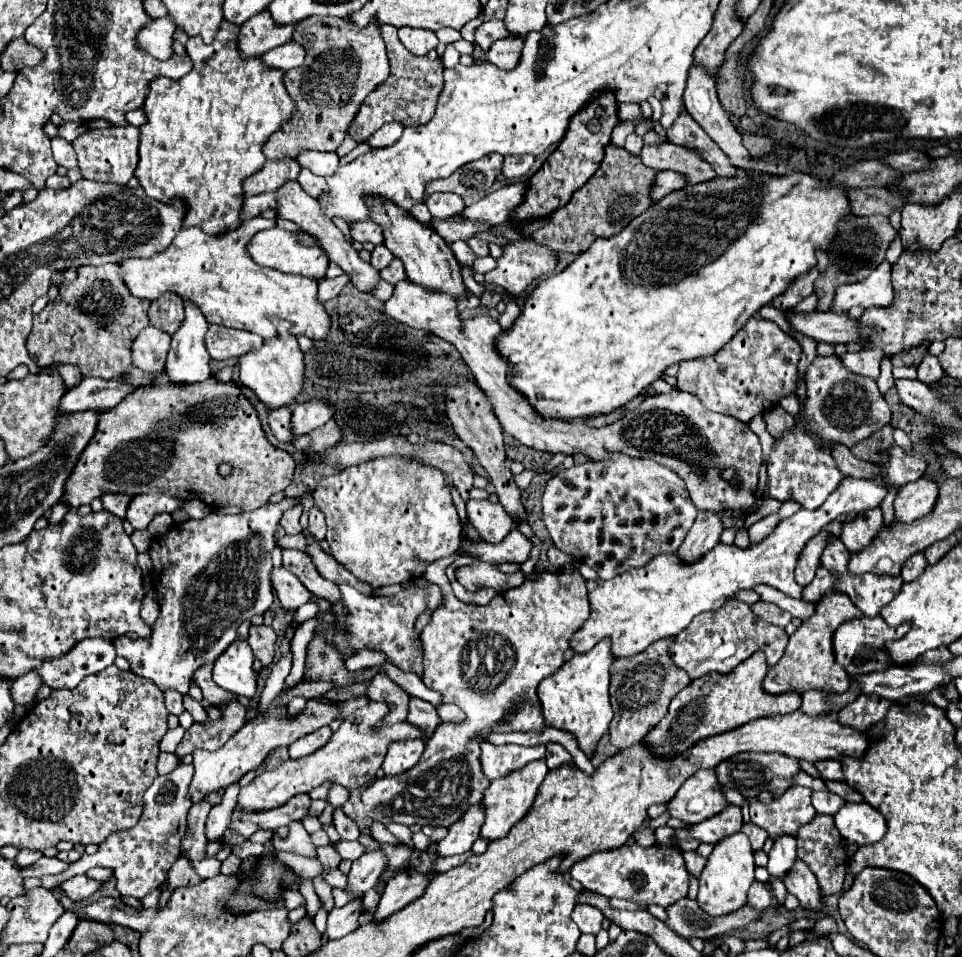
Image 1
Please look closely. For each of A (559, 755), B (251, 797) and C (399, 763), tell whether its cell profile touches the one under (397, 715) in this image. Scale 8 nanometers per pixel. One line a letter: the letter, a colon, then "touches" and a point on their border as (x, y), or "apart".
A: apart
B: touches (387, 713)
C: apart

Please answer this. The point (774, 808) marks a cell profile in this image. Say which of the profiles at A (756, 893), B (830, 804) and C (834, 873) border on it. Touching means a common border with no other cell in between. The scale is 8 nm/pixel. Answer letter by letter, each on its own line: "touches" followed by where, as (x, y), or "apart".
A: apart
B: touches (812, 804)
C: touches (804, 824)

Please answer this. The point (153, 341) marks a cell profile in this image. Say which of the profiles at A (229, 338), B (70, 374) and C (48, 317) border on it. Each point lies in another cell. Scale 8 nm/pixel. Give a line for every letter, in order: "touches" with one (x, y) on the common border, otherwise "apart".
A: apart
B: apart
C: touches (132, 344)

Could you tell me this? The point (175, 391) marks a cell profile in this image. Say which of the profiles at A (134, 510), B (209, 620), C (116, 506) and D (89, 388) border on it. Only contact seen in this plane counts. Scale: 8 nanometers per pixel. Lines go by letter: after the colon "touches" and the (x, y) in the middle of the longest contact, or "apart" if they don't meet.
A: touches (159, 492)
B: touches (256, 508)
C: touches (115, 493)
D: touches (119, 402)

